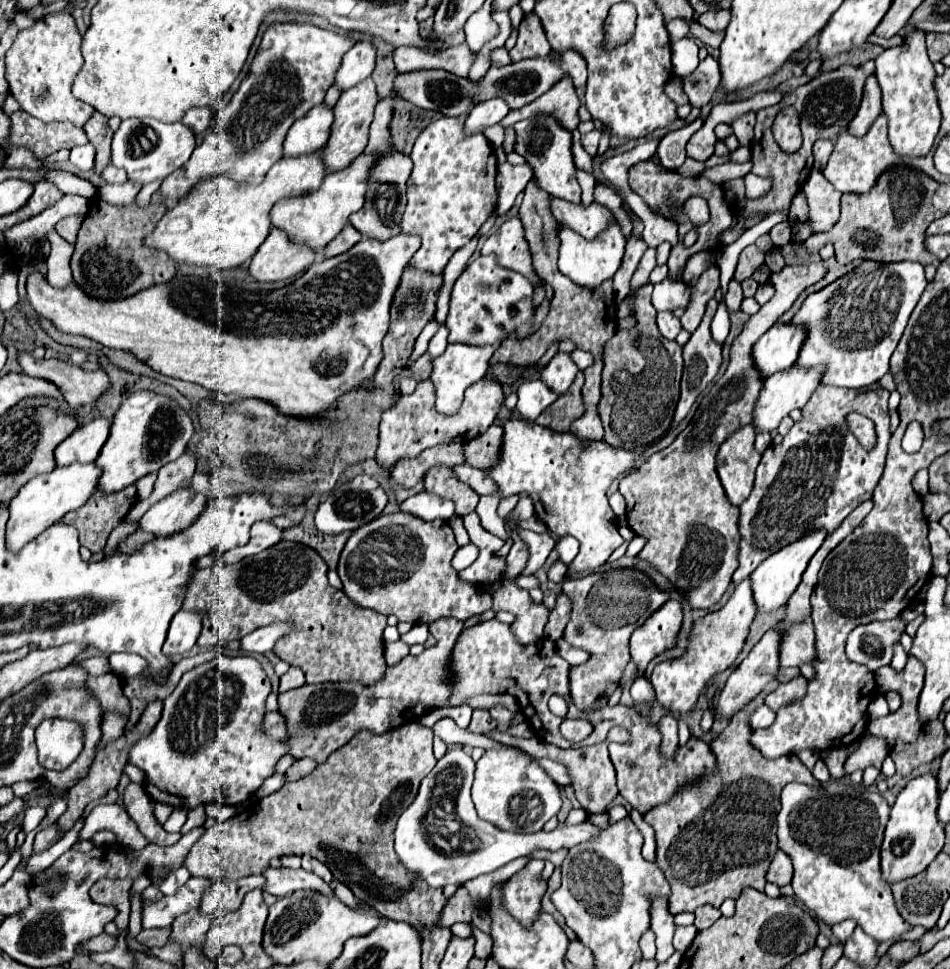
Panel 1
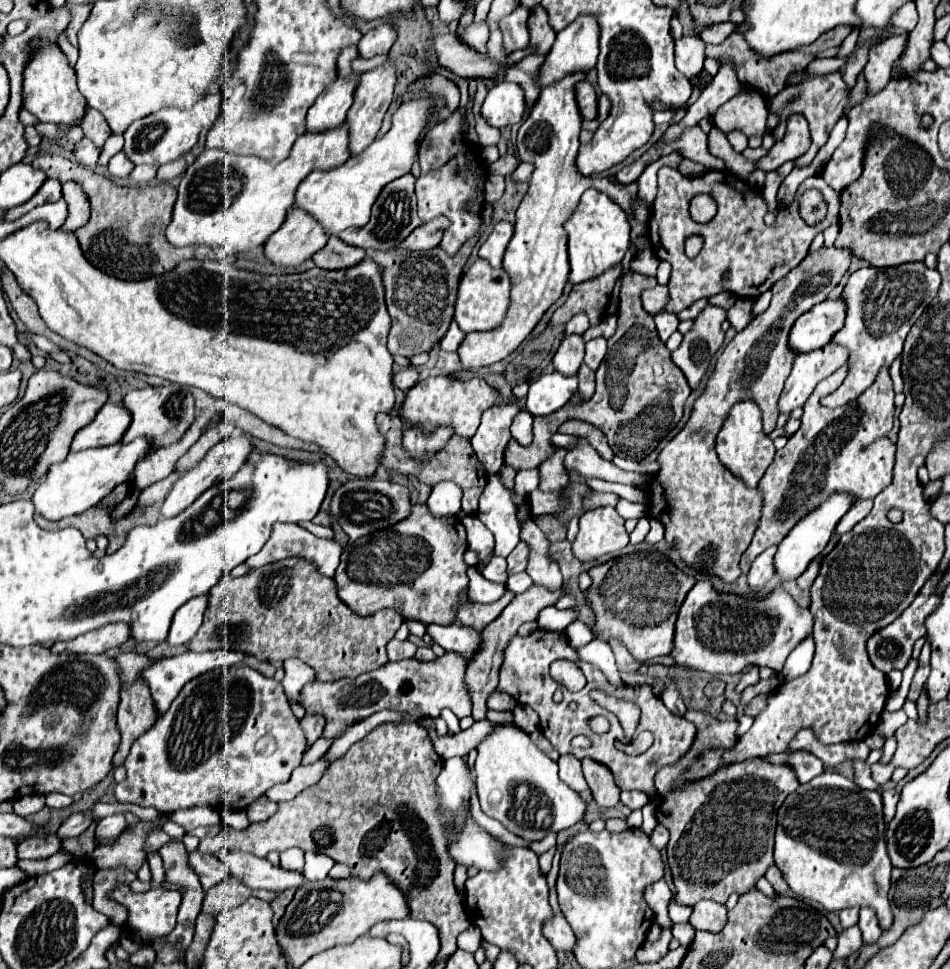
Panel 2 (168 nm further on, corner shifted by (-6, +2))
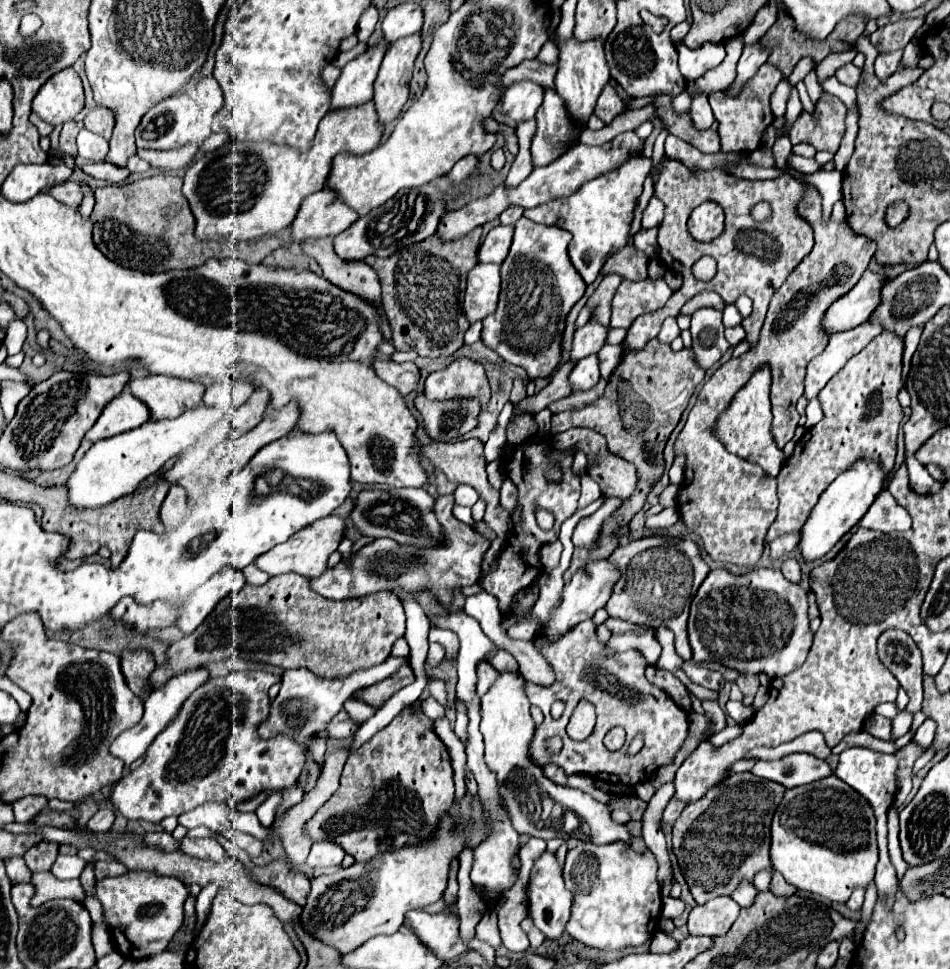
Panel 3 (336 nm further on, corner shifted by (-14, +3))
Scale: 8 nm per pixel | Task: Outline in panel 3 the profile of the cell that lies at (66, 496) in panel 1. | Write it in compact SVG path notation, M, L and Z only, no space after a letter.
M199 404L173 420L149 420L139 428L95 442L67 480L69 502L77 508L97 508L121 496L133 494L145 478L161 470L169 458L193 446L225 414L227 412L221 412L219 408Z

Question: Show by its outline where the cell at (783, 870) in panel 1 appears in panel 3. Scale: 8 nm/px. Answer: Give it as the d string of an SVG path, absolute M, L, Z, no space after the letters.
M773 872L769 890L771 890L775 896L791 896L791 894L797 892L797 888L791 886L791 884L787 884L787 882L783 880L783 876L779 876L779 872Z

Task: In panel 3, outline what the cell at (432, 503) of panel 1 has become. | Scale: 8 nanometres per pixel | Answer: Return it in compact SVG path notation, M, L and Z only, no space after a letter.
M459 484L459 488L455 490L455 502L461 504L461 506L471 508L477 502L477 498L479 498L479 494L475 492L475 488L471 488L467 484Z

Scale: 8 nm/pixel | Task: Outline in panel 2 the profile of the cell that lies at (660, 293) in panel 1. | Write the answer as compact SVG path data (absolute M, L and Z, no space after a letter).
M657 285L657 287L647 289L643 293L643 305L651 313L663 311L665 305L667 305L667 301L669 301L669 289L667 289L667 285Z

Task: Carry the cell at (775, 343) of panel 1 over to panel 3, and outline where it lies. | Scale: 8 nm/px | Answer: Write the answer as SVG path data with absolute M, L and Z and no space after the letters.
M867 270L859 284L827 310L827 316L823 318L827 330L833 334L847 328L855 328L857 324L865 322L881 304L881 288L885 282L885 276Z

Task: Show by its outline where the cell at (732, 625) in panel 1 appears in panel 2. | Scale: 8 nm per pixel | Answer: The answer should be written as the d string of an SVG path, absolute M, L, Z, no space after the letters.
M765 549L755 561L753 561L753 565L751 565L751 571L749 571L749 575L747 575L747 579L749 579L749 587L765 587L767 585L767 581L773 577L773 565L771 565L771 561L773 561L773 555L775 555L775 549Z

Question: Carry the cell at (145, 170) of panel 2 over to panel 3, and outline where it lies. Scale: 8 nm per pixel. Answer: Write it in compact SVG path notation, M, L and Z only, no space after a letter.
M185 144L181 148L175 148L175 150L139 150L137 154L147 160L153 168L159 168L159 170L173 170L173 168L183 168L187 166L195 154L197 154L199 148L195 148L195 144Z

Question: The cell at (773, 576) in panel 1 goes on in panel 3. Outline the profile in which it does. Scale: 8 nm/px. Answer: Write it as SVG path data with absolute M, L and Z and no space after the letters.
M869 458L857 460L851 468L847 468L847 472L835 478L835 482L819 498L819 504L813 508L811 520L807 520L807 524L801 530L799 548L807 562L815 558L823 558L841 540L841 536L845 536L865 516L865 512L869 510L877 494L883 490L883 480L885 480L885 472L881 464Z

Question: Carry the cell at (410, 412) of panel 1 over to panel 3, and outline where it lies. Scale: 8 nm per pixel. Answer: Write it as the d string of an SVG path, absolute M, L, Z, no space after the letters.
M455 358L453 364L439 372L431 372L425 380L425 396L429 400L479 398L485 408L491 398L491 388L485 368L471 358Z

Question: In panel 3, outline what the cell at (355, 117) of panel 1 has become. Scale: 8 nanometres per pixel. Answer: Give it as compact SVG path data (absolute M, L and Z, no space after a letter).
M421 32L393 42L375 80L375 106L383 124L395 120L409 98L415 58L421 52Z

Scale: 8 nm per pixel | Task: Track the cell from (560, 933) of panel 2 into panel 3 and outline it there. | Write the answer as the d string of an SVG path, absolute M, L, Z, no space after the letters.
M543 852L533 868L531 868L531 874L529 874L529 916L533 918L533 924L549 938L549 940L557 940L563 930L565 930L565 924L569 920L569 912L571 912L571 902L573 902L573 894L565 888L563 884L563 866L559 864L557 856L551 854L551 852Z

